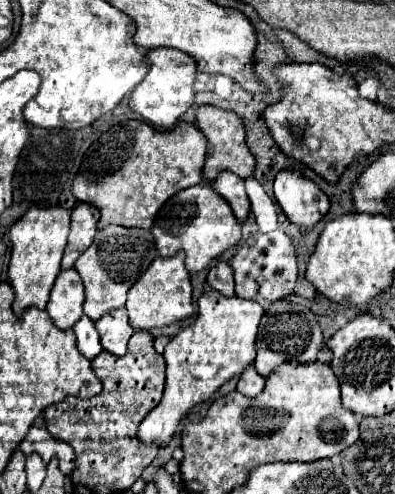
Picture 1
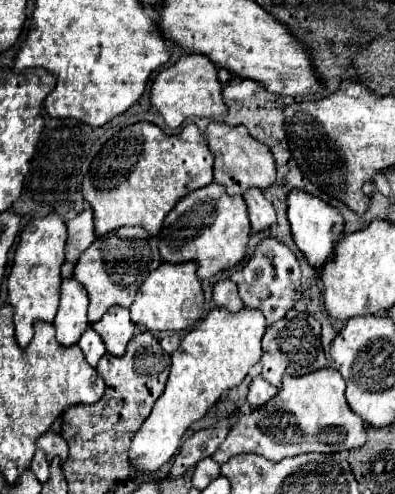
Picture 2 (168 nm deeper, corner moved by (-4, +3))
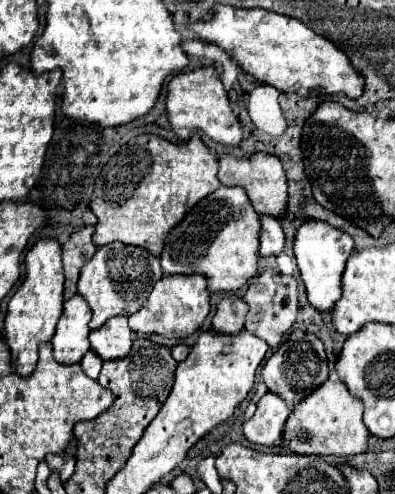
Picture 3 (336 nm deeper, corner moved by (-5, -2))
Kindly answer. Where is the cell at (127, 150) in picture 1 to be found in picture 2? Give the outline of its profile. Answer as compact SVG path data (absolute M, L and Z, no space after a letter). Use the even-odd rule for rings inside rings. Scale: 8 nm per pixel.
M137 122L123 128L117 136L113 136L95 156L83 180L83 198L93 208L97 236L103 236L123 226L141 226L151 236L157 236L163 226L163 218L171 212L175 202L179 202L193 190L209 186L211 182L213 182L213 156L207 148L207 140L203 138L195 124L187 124L179 134L165 134L151 122Z

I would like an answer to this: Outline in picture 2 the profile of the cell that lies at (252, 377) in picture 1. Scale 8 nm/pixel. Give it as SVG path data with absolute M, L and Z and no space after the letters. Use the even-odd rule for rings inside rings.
M261 376L253 378L251 386L249 386L249 394L247 394L247 402L251 404L253 410L265 406L271 398L277 396L277 388L275 386L269 386L269 382L265 382Z

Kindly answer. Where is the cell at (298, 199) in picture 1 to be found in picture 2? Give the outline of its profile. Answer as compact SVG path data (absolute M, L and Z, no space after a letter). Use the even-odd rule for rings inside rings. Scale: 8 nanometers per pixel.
M293 190L287 198L289 202L289 210L287 210L287 216L289 216L289 222L291 222L291 234L293 234L293 240L297 244L297 248L303 252L305 260L309 262L309 266L313 266L317 270L317 274L321 274L323 266L333 258L335 254L335 246L337 242L341 240L341 234L343 234L343 226L345 226L345 220L341 216L341 212L329 204L325 204L323 200L307 194L307 192L301 192L301 190Z

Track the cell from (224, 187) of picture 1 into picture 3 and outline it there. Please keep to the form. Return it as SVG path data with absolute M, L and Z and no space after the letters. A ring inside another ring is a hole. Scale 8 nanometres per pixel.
M260 215L260 255L278 255L284 247L284 233L280 221L268 215Z

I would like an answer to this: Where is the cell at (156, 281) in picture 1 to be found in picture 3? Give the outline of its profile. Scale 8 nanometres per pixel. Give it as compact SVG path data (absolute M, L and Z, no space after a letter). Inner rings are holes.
M164 275L154 285L146 303L128 317L128 325L132 331L140 335L162 335L162 337L190 337L204 323L210 313L208 289L204 275Z

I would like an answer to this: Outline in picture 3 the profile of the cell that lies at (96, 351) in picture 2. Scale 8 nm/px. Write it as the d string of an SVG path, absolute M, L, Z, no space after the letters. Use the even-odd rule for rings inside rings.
M90 349L82 361L80 361L84 373L90 377L90 379L98 379L98 373L100 373L100 367L102 367L102 359L98 359L98 355L94 355L94 351Z

